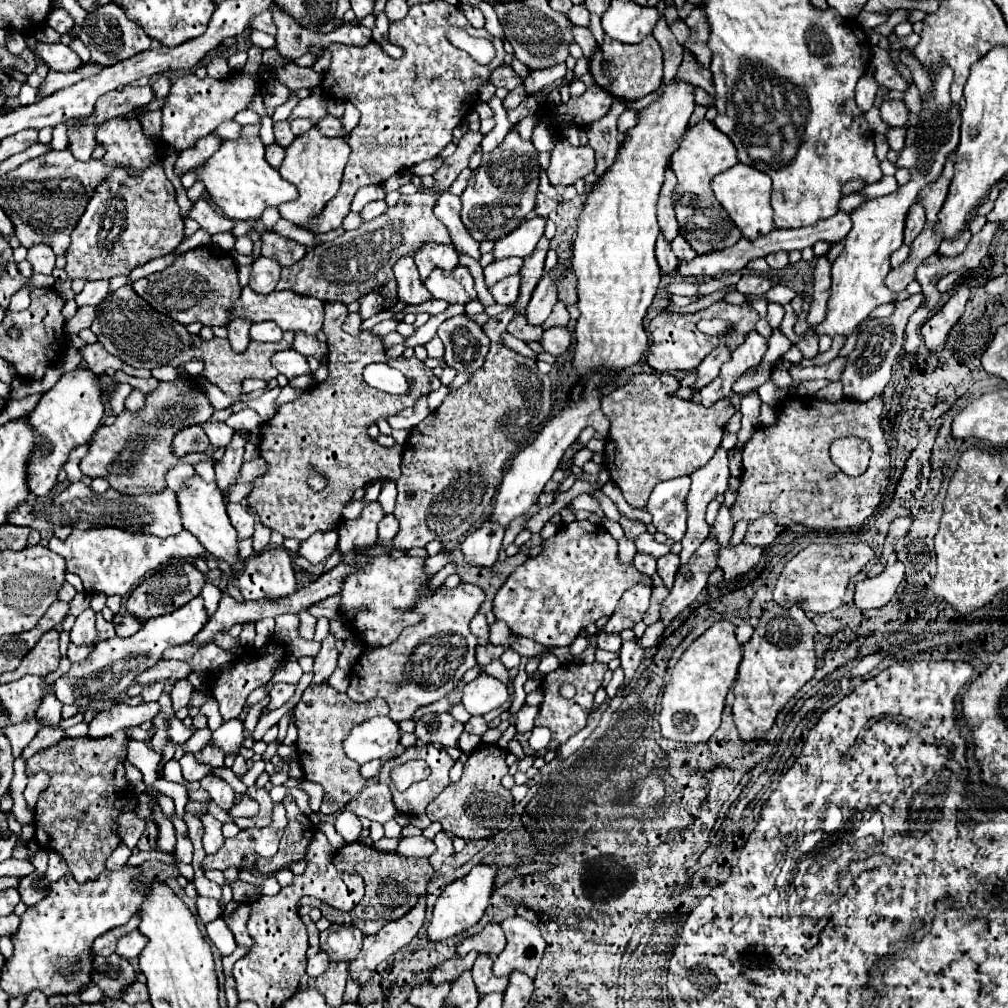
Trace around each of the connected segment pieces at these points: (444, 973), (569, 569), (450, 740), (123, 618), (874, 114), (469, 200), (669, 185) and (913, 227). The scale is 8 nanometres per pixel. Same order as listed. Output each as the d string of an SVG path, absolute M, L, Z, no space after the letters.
M468 953L466 957L458 957L458 955L456 955L456 957L452 957L452 959L446 959L444 963L440 963L440 965L434 967L430 981L432 981L434 985L440 985L440 983L444 983L444 981L454 981L454 979L458 977L458 973L462 973L462 971L466 971L466 969L472 969L476 957L478 957L478 953Z
M572 521L560 527L554 537L544 541L538 557L516 567L516 571L506 579L494 597L494 615L496 619L506 621L510 631L516 635L550 647L570 647L586 625L596 623L600 617L610 617L622 593L634 585L652 587L652 579L640 573L632 563L620 563L618 541L600 525L592 525L590 521Z
M440 713L432 719L432 723L424 723L420 719L416 723L416 737L422 743L440 743L442 747L456 747L456 741L460 733L464 731L464 725L456 721L450 713Z
M116 613L112 623L116 629L116 635L120 637L130 637L138 633L138 629L142 627L142 621L138 621L138 617L130 617L130 613Z
M873 107L865 113L865 119L869 125L869 128L874 133L885 134L891 127L888 127L880 117L879 108Z
M510 131L502 145L482 155L480 167L472 173L468 187L460 195L462 223L476 241L500 239L534 209L540 171L536 153L538 151L530 141L524 141L516 131Z
M668 167L666 169L666 181L664 181L664 187L662 187L660 199L658 199L658 223L660 223L660 231L666 237L666 241L674 241L674 237L678 235L678 223L676 223L674 205L672 205L674 187L676 187L676 179Z
M916 203L910 213L908 213L908 219L906 219L906 229L904 229L904 243L906 245L912 245L912 241L918 237L918 233L922 231L924 227L924 221L926 221L926 213L924 213L924 207L920 203Z

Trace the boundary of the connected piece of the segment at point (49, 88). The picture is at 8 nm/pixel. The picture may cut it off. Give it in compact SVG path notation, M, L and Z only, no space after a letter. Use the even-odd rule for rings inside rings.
M88 63L82 69L70 71L70 73L68 71L66 73L62 73L62 71L48 71L46 79L42 81L42 85L38 89L38 97L40 99L42 97L48 97L50 93L56 93L56 89L64 89L68 85L74 85L74 83L78 83L78 81L90 77L90 75L96 75L98 71L102 71L102 69L96 67L96 63Z

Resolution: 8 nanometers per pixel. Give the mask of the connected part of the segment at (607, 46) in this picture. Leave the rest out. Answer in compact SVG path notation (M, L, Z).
M604 35L604 41L590 57L590 75L602 89L606 89L616 99L642 99L662 85L662 49L652 35L646 37L646 41L640 41L638 45L626 45Z

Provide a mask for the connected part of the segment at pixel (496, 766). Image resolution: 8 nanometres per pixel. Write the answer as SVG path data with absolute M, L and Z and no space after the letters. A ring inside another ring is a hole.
M486 743L470 753L468 763L464 765L462 779L448 785L444 793L426 807L426 815L430 817L430 821L438 821L446 833L462 839L488 839L496 831L506 829L514 815L514 799L510 791L504 789L500 783L502 777L508 773L504 757L506 751Z

